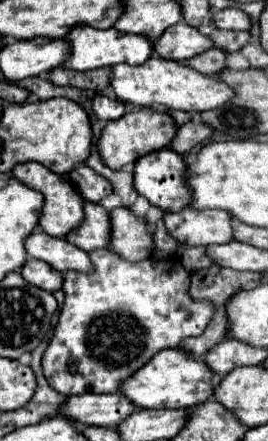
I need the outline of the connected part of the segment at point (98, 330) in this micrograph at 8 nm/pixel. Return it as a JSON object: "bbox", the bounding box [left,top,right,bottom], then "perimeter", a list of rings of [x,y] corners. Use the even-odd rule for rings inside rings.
{"bbox":[41,249,213,397],"perimeter":[[[109,249],[91,251],[89,257],[93,263],[91,273],[67,271],[63,275],[65,303],[59,313],[55,333],[41,361],[43,375],[47,377],[49,385],[65,397],[79,395],[81,391],[117,391],[123,377],[129,377],[131,373],[135,373],[135,369],[141,369],[155,353],[181,347],[187,337],[203,333],[203,329],[207,327],[207,317],[213,317],[213,309],[207,309],[207,305],[199,305],[199,301],[191,301],[191,297],[187,297],[189,273],[183,269],[177,257],[169,257],[165,261],[143,259],[139,263],[129,263]]]}

